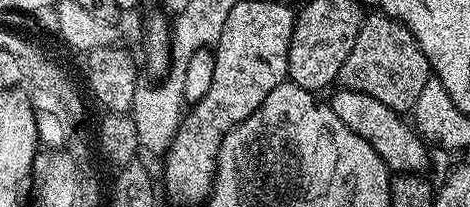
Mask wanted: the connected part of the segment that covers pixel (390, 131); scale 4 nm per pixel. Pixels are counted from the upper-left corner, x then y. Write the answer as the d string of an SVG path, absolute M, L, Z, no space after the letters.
M337 87L335 91L330 97L330 103L334 114L338 114L338 122L354 130L358 138L370 142L370 146L378 154L378 158L382 158L389 173L420 174L425 171L423 168L428 164L429 145L415 127L402 118L401 113L390 110L390 106L378 102L378 98L370 98L370 94L362 94L358 90Z

